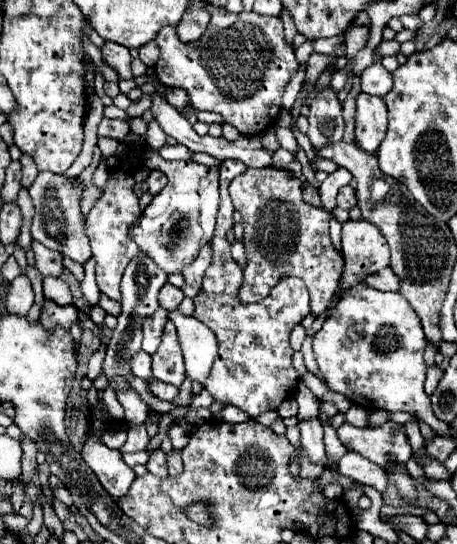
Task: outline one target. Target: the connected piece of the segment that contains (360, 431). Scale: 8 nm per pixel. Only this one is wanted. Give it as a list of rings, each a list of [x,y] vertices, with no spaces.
[[[345,422],[337,428],[337,434],[347,450],[359,452],[383,470],[387,470],[389,464],[405,464],[411,456],[405,430],[395,422],[385,422],[377,428],[357,428]]]

